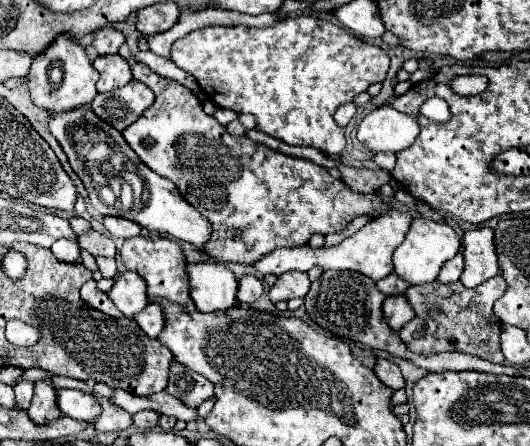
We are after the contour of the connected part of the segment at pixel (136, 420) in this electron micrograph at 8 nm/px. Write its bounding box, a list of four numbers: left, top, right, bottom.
[133,410,159,430]

